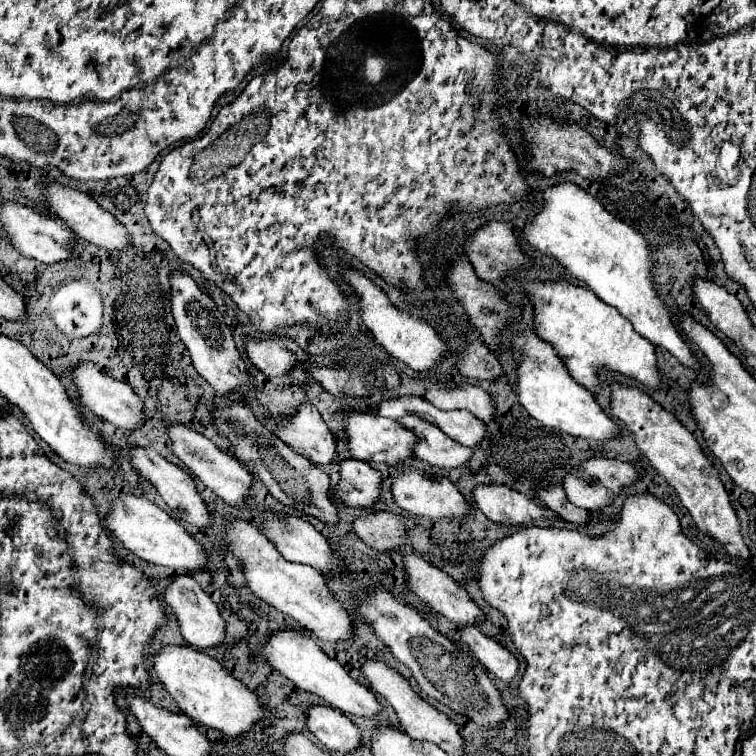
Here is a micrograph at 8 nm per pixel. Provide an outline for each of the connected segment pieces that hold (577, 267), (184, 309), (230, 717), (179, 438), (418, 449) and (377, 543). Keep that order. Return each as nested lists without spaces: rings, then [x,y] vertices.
[[[557,183],[557,185],[547,187],[543,191],[543,205],[531,217],[527,217],[525,227],[523,227],[523,235],[525,235],[527,243],[535,251],[539,251],[543,255],[549,255],[565,271],[569,271],[571,277],[575,277],[585,287],[589,287],[601,301],[615,307],[625,319],[629,319],[633,329],[639,335],[643,335],[649,343],[661,345],[673,357],[677,357],[685,367],[695,367],[697,365],[697,359],[693,357],[693,353],[689,351],[689,347],[681,339],[681,335],[677,333],[677,329],[675,329],[675,325],[673,325],[673,321],[669,317],[667,307],[661,303],[657,289],[653,289],[653,283],[651,283],[651,257],[649,257],[647,241],[643,239],[641,233],[631,229],[627,223],[613,217],[597,199],[593,199],[581,187],[577,187],[573,183]]]
[[[173,271],[169,277],[171,277],[171,311],[175,317],[177,333],[185,343],[187,351],[191,353],[197,373],[215,387],[217,395],[229,395],[235,389],[249,387],[249,377],[241,353],[237,351],[233,335],[225,325],[223,315],[215,307],[213,299],[193,281],[189,273]]]
[[[191,645],[161,647],[161,651],[153,655],[153,667],[157,671],[157,679],[179,705],[181,713],[185,713],[195,723],[223,731],[227,735],[237,735],[249,731],[253,723],[263,717],[257,695],[251,693],[243,683],[239,683],[213,657],[207,657]]]
[[[165,423],[165,427],[167,427],[169,445],[171,445],[173,455],[177,455],[185,463],[185,467],[197,479],[201,479],[209,489],[213,489],[223,501],[227,501],[229,505],[235,505],[235,507],[243,507],[245,499],[249,495],[249,485],[253,481],[251,473],[233,455],[227,455],[225,451],[221,451],[219,447],[215,447],[207,437],[203,437],[201,433],[197,433],[189,425],[183,425],[183,423]]]
[[[407,415],[397,421],[405,429],[411,429],[411,433],[415,433],[415,437],[419,439],[419,443],[413,449],[415,457],[419,457],[435,467],[451,469],[451,467],[463,465],[463,463],[467,463],[467,459],[473,453],[471,449],[467,449],[465,445],[459,445],[457,441],[447,437],[439,427],[423,421],[421,417]]]
[[[371,511],[353,521],[353,529],[369,547],[389,551],[405,545],[405,525],[401,517],[387,511]]]

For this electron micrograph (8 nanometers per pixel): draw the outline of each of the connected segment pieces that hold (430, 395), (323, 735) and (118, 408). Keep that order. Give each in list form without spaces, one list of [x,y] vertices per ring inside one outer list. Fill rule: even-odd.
[[[429,385],[425,389],[423,399],[433,403],[441,411],[453,411],[453,409],[467,409],[481,421],[491,421],[495,415],[495,407],[491,403],[491,397],[475,385]]]
[[[329,705],[307,707],[307,727],[329,751],[349,753],[361,743],[359,729],[341,711]]]
[[[91,361],[77,363],[77,367],[69,371],[69,377],[71,377],[73,385],[77,387],[79,401],[81,401],[89,411],[93,411],[99,419],[105,419],[105,421],[109,421],[109,423],[113,423],[115,427],[125,429],[125,431],[137,429],[137,427],[141,427],[141,425],[145,423],[145,421],[143,421],[143,403],[141,403],[139,397],[133,393],[133,389],[131,389],[127,383],[121,383],[121,381],[117,381],[117,379],[111,379],[111,377],[103,375],[95,363],[91,363]]]

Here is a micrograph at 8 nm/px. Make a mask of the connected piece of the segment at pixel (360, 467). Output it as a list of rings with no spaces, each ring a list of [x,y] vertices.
[[[345,459],[337,465],[341,479],[333,495],[347,507],[371,507],[379,497],[381,475],[359,459]]]

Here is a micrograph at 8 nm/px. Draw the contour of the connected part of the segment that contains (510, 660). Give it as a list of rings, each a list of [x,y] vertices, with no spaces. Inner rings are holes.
[[[465,625],[461,629],[461,641],[471,649],[477,661],[501,681],[507,683],[517,675],[519,669],[517,659],[505,647],[485,637],[475,625]]]

